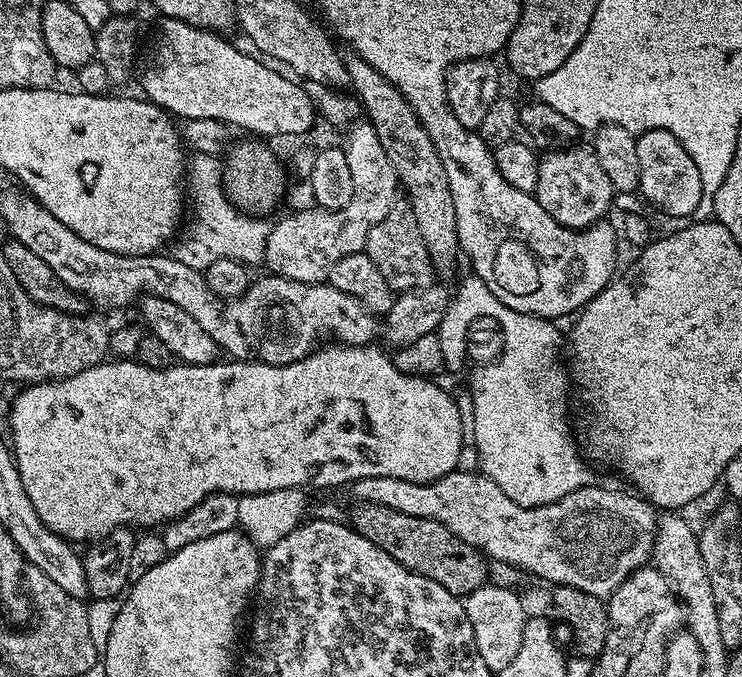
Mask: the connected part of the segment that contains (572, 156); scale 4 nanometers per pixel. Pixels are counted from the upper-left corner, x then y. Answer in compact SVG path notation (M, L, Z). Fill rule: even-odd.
M569 146L548 150L540 156L538 186L534 193L536 201L558 222L567 228L583 230L603 221L612 204L614 189L610 178L602 171L598 158L591 147Z

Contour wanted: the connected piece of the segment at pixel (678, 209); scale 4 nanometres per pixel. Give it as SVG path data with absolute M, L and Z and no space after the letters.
M655 128L649 132L642 132L636 136L638 150L638 174L640 175L639 195L644 195L656 208L661 208L668 216L689 216L695 217L698 202L702 200L702 178L698 178L698 166L694 166L694 158L686 154L686 146L661 128Z

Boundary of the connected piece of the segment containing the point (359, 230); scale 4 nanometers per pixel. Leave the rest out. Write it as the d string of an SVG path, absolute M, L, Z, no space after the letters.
M356 122L349 128L352 129L349 130L348 137L342 141L342 147L346 154L346 162L350 165L350 178L354 178L354 198L350 198L346 207L337 212L328 212L325 208L309 206L305 212L296 212L293 216L284 216L277 224L273 223L268 230L266 250L262 261L263 267L268 267L265 269L271 275L290 278L294 282L306 282L307 284L325 283L330 270L334 270L335 264L342 258L346 258L346 254L364 251L370 230L374 230L374 226L378 226L378 222L382 222L382 218L386 218L386 214L390 214L392 207L397 204L396 188L398 192L398 181L396 171L390 162L390 158L386 158L386 150L382 150L382 142L378 142L378 134L367 122Z

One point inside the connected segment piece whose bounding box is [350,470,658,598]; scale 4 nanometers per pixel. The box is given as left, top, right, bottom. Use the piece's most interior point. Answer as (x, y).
(593, 539)

